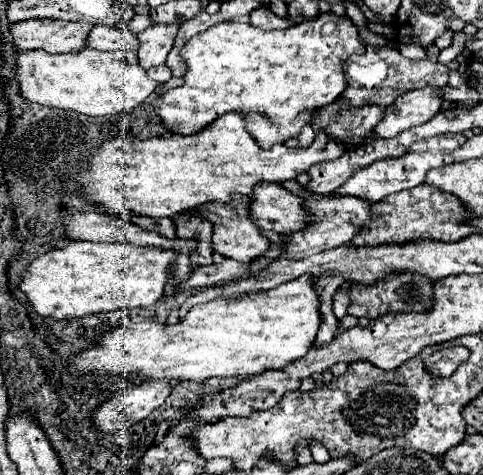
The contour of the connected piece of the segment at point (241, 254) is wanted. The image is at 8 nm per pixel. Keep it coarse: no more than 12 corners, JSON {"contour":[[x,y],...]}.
{"contour":[[249,196],[191,210],[213,224],[213,254],[251,262],[269,240],[249,218]]}

